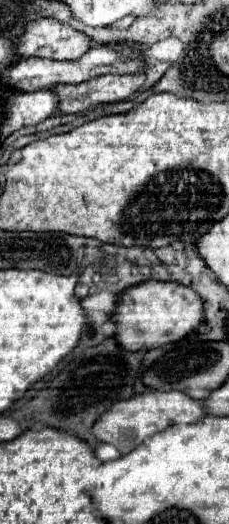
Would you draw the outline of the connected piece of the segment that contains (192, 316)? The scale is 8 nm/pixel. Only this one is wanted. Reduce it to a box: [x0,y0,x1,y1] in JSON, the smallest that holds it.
[112,281,204,351]

